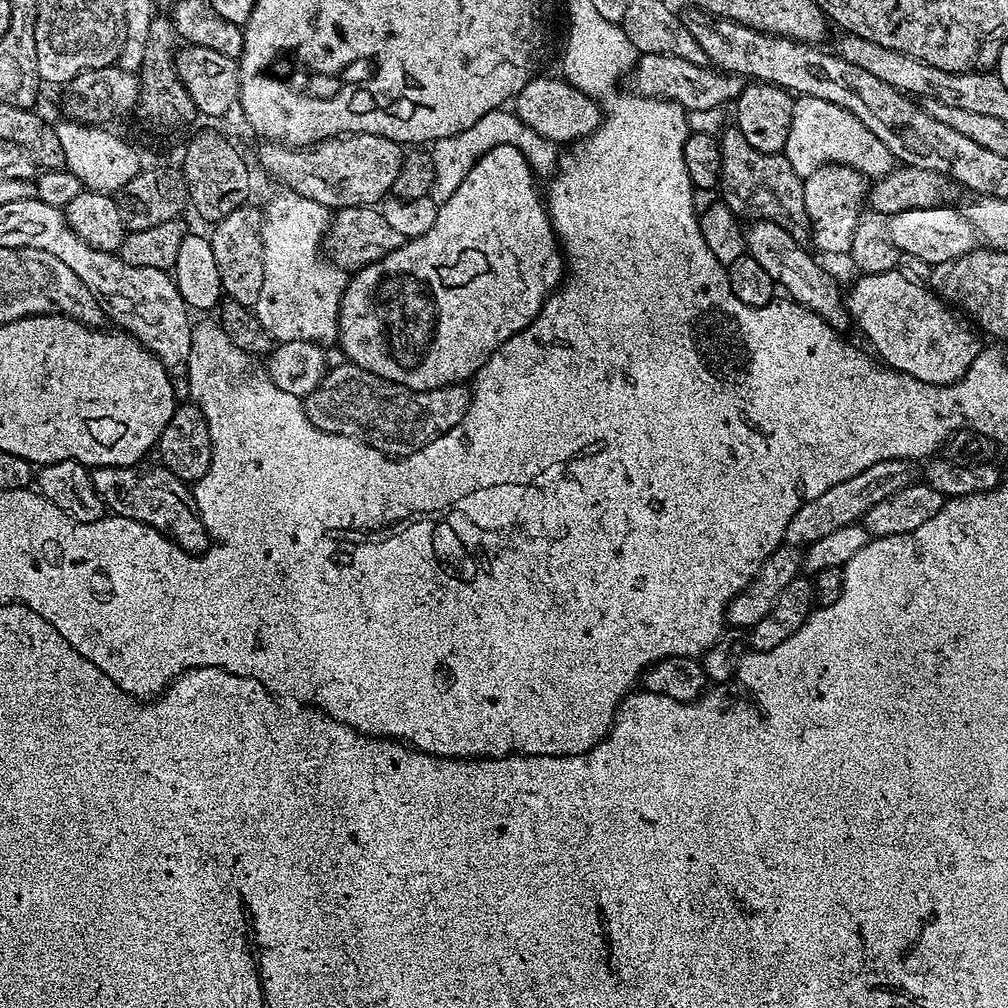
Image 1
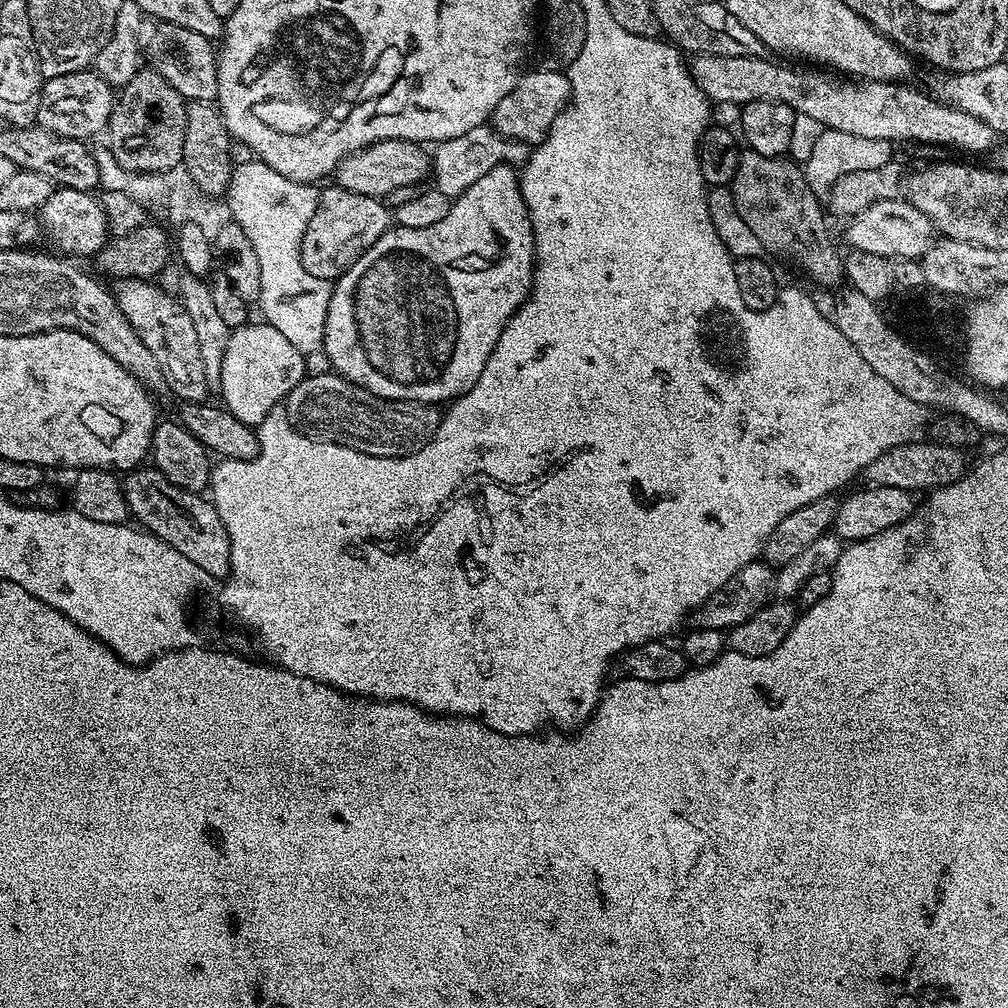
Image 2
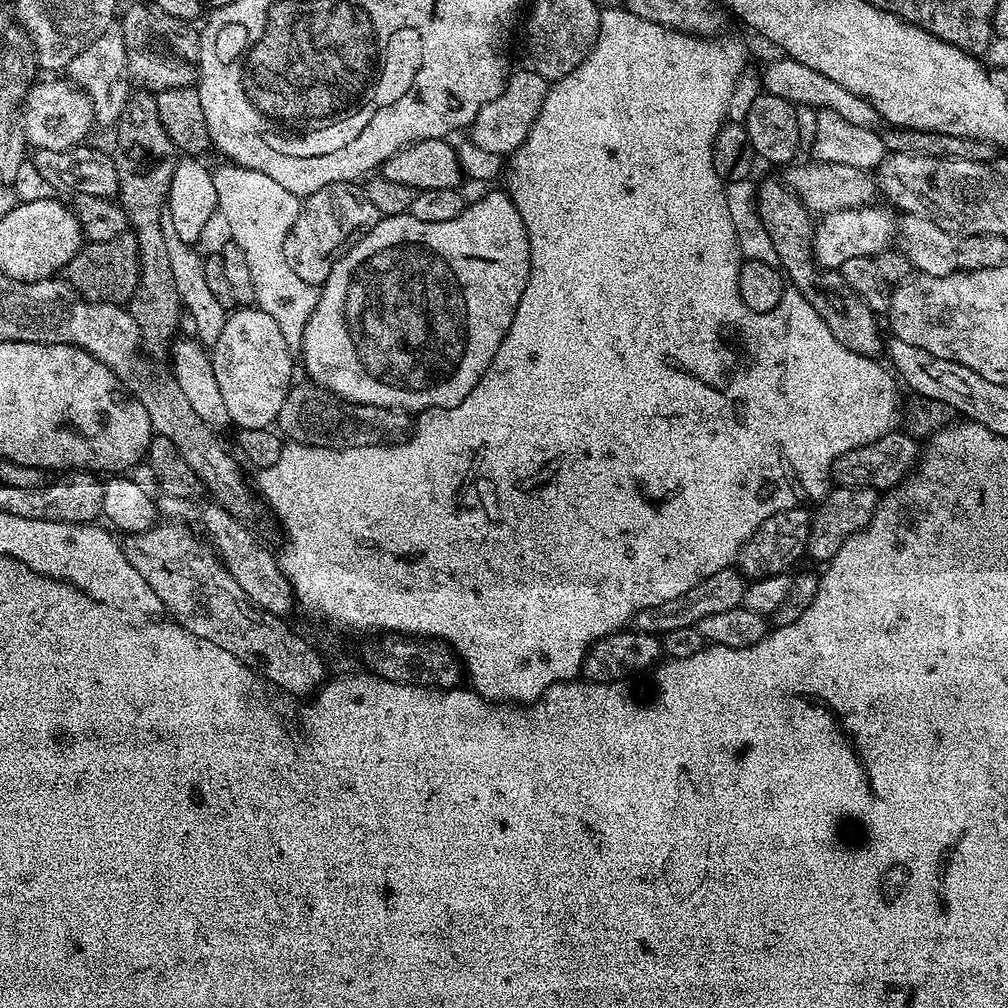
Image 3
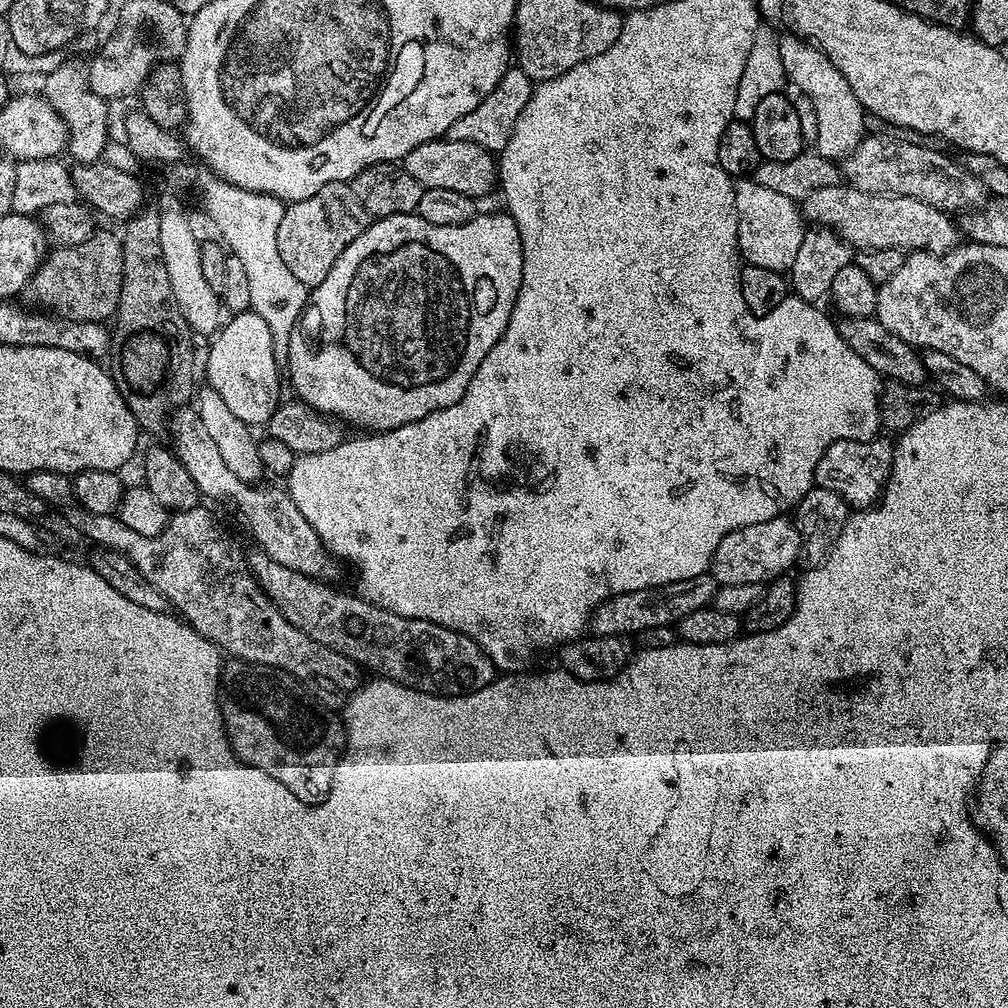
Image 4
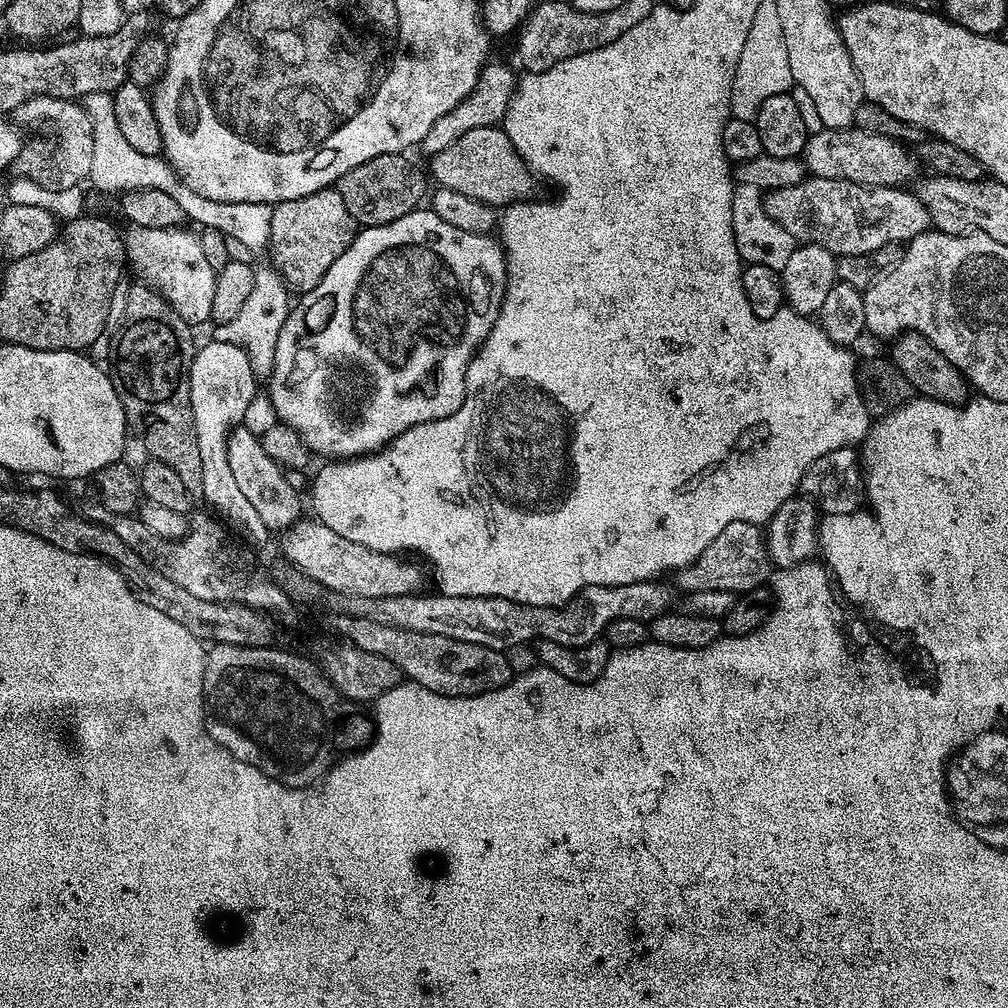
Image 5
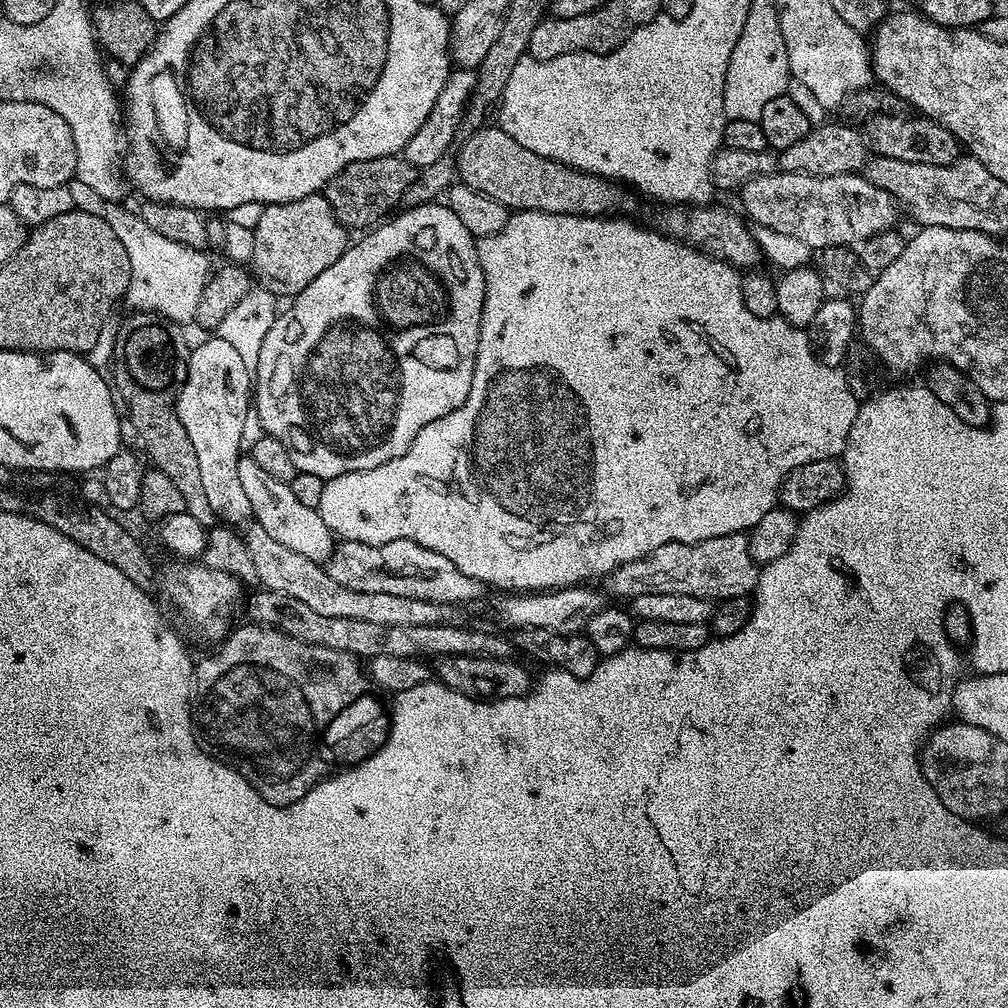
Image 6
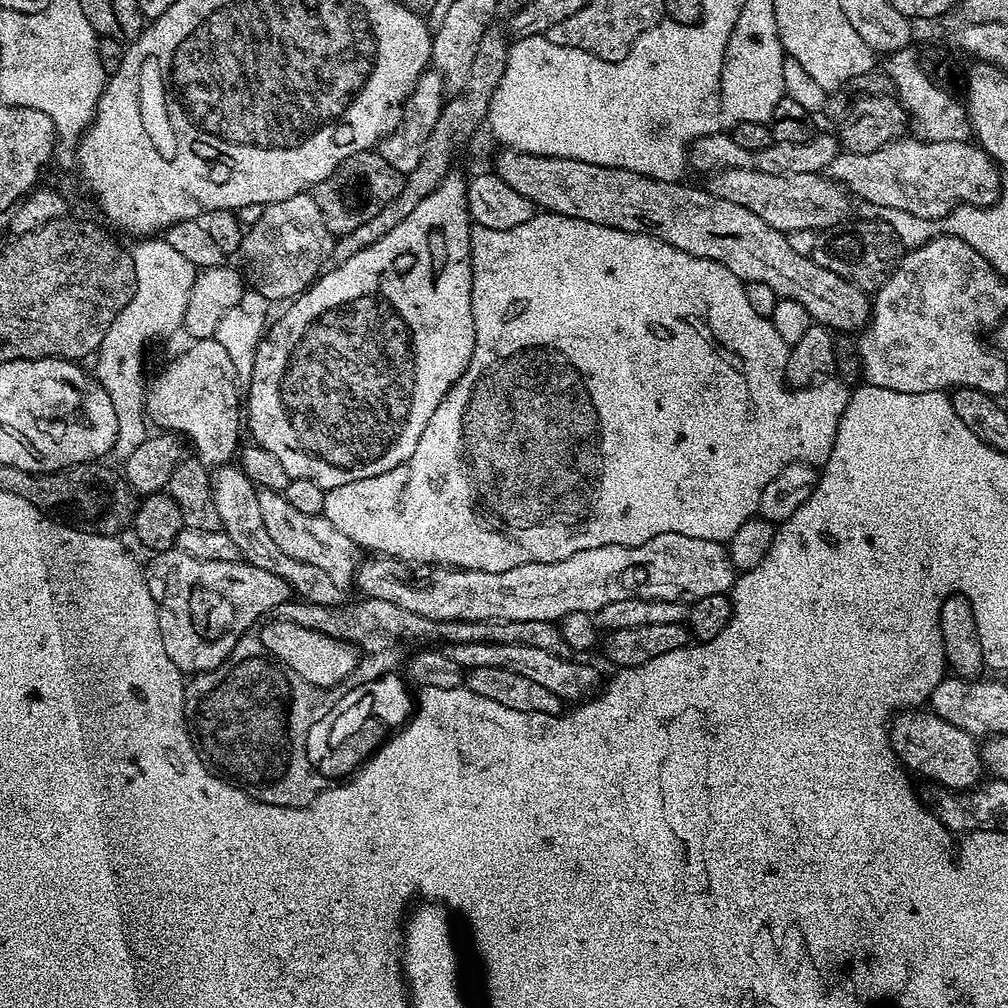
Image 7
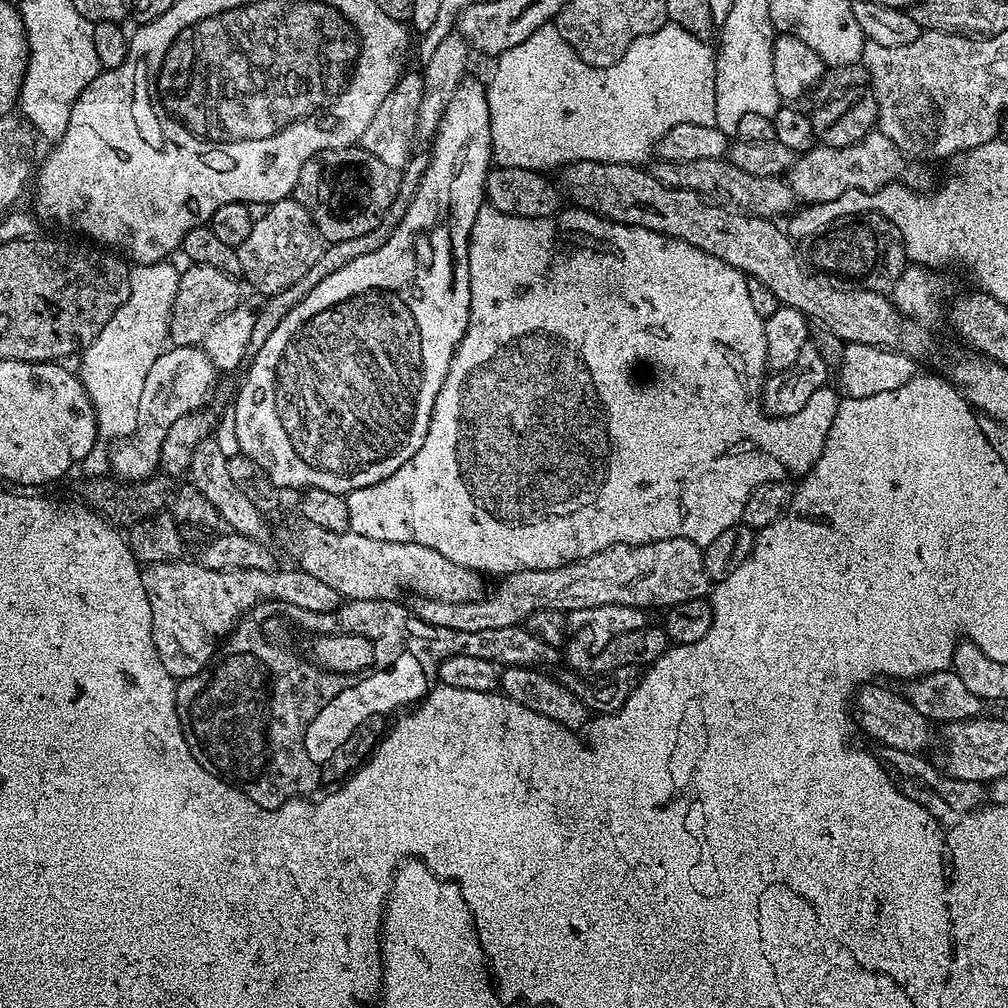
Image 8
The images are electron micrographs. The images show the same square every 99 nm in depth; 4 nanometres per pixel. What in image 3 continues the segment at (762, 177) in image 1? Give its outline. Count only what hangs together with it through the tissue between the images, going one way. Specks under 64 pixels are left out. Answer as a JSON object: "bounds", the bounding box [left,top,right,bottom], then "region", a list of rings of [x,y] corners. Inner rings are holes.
{"bounds":[756,179,882,357],"region":[[[779,179],[768,180],[764,185],[759,185],[756,208],[762,226],[766,228],[774,250],[777,251],[779,267],[790,281],[791,287],[797,288],[802,298],[806,298],[806,302],[814,306],[822,322],[830,326],[830,334],[834,334],[834,338],[838,338],[838,342],[842,342],[846,350],[854,350],[854,354],[863,356],[879,357],[882,340],[880,344],[880,336],[876,333],[877,317],[866,306],[866,302],[862,302],[862,298],[858,298],[858,294],[850,290],[839,270],[820,267],[812,256],[813,213]]]}

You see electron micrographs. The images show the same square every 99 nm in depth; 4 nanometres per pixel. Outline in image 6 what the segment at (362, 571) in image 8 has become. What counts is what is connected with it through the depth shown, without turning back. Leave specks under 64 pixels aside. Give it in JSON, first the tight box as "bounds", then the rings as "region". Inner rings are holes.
{"bounds":[238,454,338,564],"region":[[[250,454],[241,455],[238,462],[238,479],[242,481],[242,490],[246,493],[246,499],[252,507],[252,520],[274,538],[274,542],[282,542],[282,546],[294,550],[294,554],[303,554],[316,564],[324,564],[332,557],[332,549],[336,547],[338,540],[332,531],[322,522],[319,511],[298,502],[291,483],[278,478],[270,478],[258,462]]]}

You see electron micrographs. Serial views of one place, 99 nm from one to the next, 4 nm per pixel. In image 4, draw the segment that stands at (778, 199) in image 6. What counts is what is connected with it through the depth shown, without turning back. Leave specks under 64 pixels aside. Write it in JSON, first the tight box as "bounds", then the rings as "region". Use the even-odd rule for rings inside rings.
{"bounds":[802,182,958,254],"region":[[[844,182],[814,190],[814,194],[802,201],[802,216],[809,225],[831,228],[856,250],[902,248],[939,254],[949,252],[958,243],[958,228],[949,213],[941,212],[926,202],[918,202],[918,198],[875,196]]]}

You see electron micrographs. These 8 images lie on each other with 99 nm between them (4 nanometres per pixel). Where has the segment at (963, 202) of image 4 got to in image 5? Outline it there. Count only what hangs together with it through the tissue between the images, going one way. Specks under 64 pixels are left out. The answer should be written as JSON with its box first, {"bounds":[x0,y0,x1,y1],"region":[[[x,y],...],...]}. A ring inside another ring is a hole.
{"bounds":[802,126,918,188],"region":[[[855,126],[842,129],[825,128],[823,132],[809,135],[802,159],[805,169],[812,176],[865,184],[867,188],[904,188],[917,179],[918,160],[903,146],[905,147],[899,139],[864,133]]]}

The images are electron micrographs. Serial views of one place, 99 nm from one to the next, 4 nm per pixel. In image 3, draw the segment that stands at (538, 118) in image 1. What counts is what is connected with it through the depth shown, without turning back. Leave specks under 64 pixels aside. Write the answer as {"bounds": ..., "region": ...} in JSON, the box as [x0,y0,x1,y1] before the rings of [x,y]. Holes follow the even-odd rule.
{"bounds":[470,70,550,158],"region":[[[530,70],[523,71],[513,71],[509,75],[504,92],[498,94],[494,102],[486,102],[486,106],[478,110],[470,125],[470,140],[483,150],[503,158],[511,156],[518,150],[518,146],[522,146],[522,142],[526,142],[526,134],[530,134],[530,126],[534,126],[550,87],[549,81],[538,74]]]}

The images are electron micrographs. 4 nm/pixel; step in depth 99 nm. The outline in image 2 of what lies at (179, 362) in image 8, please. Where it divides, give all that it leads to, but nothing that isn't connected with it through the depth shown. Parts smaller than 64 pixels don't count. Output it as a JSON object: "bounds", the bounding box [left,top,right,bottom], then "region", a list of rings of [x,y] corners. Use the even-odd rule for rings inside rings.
{"bounds":[220,322,305,426],"region":[[[249,322],[229,331],[228,341],[220,358],[220,396],[223,407],[244,424],[259,426],[273,408],[277,407],[302,382],[305,353],[299,352],[279,330],[267,322]]]}

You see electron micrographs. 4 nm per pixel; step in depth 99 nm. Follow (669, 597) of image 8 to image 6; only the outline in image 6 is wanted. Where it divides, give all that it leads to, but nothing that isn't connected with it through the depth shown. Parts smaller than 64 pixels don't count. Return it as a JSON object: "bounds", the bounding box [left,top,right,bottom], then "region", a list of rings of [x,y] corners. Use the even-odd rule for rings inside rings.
{"bounds":[326,532,761,606],"region":[[[722,532],[714,538],[706,538],[697,544],[670,542],[666,546],[658,546],[658,550],[654,550],[648,556],[618,566],[613,572],[603,577],[602,584],[605,584],[603,587],[609,593],[612,591],[614,595],[625,596],[625,598],[638,594],[694,594],[694,598],[706,598],[719,602],[735,596],[748,596],[755,593],[760,570],[761,565],[756,564],[754,558],[750,558],[747,535],[742,532]],[[340,540],[332,549],[326,567],[334,582],[347,586],[349,590],[363,590],[366,594],[399,594],[401,598],[461,606],[486,592],[485,584],[462,574],[450,558],[413,540],[395,540],[385,544]]]}

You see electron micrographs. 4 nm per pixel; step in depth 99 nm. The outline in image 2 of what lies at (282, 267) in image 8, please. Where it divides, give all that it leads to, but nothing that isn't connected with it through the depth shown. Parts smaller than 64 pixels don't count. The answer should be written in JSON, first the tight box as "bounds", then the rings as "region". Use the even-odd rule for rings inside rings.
{"bounds":[300,186,390,282],"region":[[[339,186],[331,187],[326,189],[325,192],[321,191],[316,197],[314,218],[310,218],[310,226],[306,226],[306,234],[302,238],[300,261],[302,266],[306,266],[306,274],[314,274],[314,278],[335,282],[362,253],[370,250],[370,246],[374,246],[374,242],[378,242],[378,238],[382,238],[382,234],[388,231],[390,209],[383,199],[375,196],[354,194]]]}

